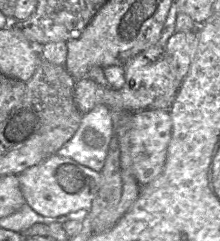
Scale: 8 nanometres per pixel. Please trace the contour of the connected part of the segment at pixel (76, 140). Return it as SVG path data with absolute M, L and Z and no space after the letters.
M98 105L82 115L79 128L57 154L72 158L79 164L100 173L111 137L111 110L106 105Z

